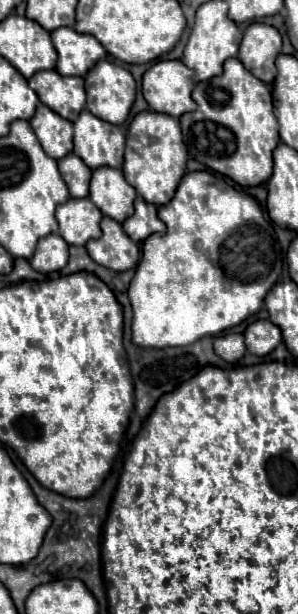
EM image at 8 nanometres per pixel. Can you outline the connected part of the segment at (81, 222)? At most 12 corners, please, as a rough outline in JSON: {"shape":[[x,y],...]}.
{"shape":[[88,199],[58,205],[60,237],[84,245],[100,237],[100,209]]}

